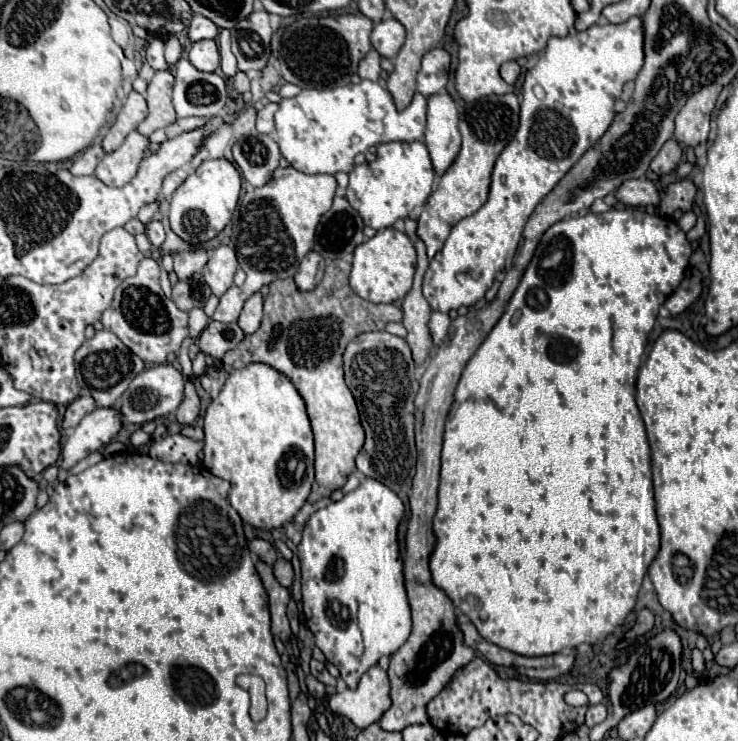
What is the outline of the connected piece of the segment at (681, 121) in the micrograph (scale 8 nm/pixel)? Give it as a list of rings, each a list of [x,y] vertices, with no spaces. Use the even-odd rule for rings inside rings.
[[[714,83],[708,87],[702,87],[694,97],[686,101],[686,105],[676,115],[676,131],[674,137],[684,147],[696,147],[698,143],[704,143],[708,139],[710,131],[710,113],[714,109],[714,103],[722,91],[722,85]]]

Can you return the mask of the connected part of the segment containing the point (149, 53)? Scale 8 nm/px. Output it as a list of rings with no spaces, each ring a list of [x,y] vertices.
[[[154,39],[152,43],[148,43],[148,47],[146,47],[146,61],[156,71],[166,71],[168,69],[168,63],[164,59],[164,41],[162,39]]]

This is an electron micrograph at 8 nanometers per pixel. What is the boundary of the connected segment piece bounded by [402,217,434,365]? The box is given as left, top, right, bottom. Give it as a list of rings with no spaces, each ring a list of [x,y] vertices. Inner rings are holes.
[[[414,217],[406,219],[406,235],[412,239],[412,243],[416,247],[417,262],[414,285],[412,285],[410,293],[406,295],[406,299],[402,301],[402,313],[404,313],[402,323],[408,329],[406,343],[412,349],[414,363],[422,365],[428,359],[434,343],[432,343],[432,335],[428,329],[428,319],[432,315],[432,309],[422,295],[422,277],[428,269],[428,257],[426,257],[426,245],[416,235],[416,223],[418,221]]]

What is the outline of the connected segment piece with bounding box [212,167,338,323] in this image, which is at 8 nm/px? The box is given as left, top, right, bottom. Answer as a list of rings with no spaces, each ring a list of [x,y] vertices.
[[[278,167],[264,187],[248,189],[240,203],[238,229],[232,233],[230,247],[236,251],[238,263],[246,273],[242,287],[230,287],[216,307],[212,319],[236,321],[246,299],[276,279],[294,277],[304,255],[312,249],[314,231],[320,217],[330,209],[336,193],[334,175],[306,175],[294,167]]]

